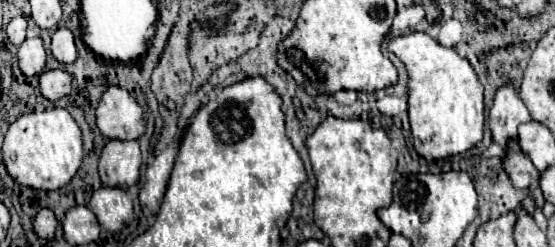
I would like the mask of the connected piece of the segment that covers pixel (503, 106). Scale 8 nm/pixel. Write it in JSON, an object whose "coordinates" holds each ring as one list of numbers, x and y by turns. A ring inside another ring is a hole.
{"coordinates":[[504,85,498,89,494,97,494,105,490,109,490,131,492,141,498,143,502,149,508,147,510,141,518,139,518,125,528,123,532,117,518,97,518,91,512,85]]}

